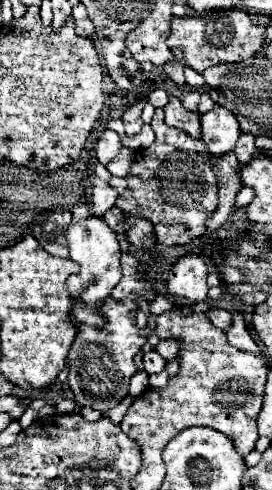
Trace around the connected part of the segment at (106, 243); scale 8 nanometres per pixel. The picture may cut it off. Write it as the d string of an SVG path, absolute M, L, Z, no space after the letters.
M88 216L82 222L70 222L66 228L66 244L70 250L70 260L78 262L80 272L72 274L68 278L68 290L72 300L76 302L74 306L74 318L78 322L90 324L90 326L100 326L104 324L98 306L100 300L104 300L112 288L120 282L120 244L112 228L106 226L104 220L96 216Z

